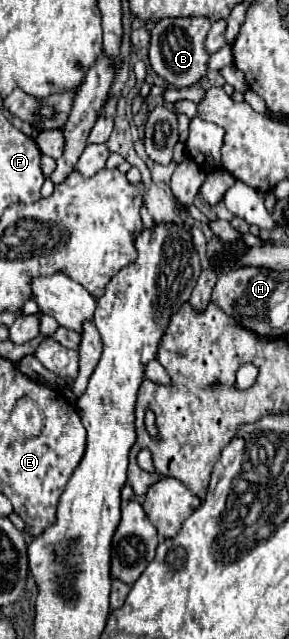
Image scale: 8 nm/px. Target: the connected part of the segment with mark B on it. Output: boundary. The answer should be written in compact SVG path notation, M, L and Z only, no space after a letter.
M180 17L180 19L162 19L152 29L150 39L150 65L158 77L168 81L174 87L192 87L208 71L210 53L206 51L206 35L210 31L210 21L206 17Z

